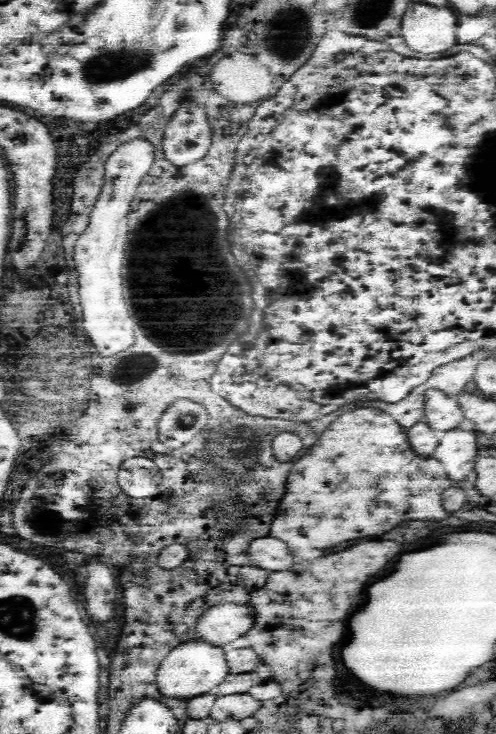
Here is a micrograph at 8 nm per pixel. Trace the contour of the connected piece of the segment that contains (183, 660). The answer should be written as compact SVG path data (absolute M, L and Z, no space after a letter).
M186 642L182 646L178 646L176 650L172 650L164 662L158 668L156 674L156 684L160 694L168 696L168 698L180 698L180 700L190 700L190 698L198 698L204 694L210 694L212 688L220 686L228 676L230 676L230 666L228 660L224 656L224 650L220 646L208 644L208 642Z

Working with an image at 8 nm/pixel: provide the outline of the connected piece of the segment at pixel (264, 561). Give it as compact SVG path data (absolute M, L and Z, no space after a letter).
M256 538L250 544L248 558L254 566L272 572L280 572L292 566L292 556L288 546L276 538Z

